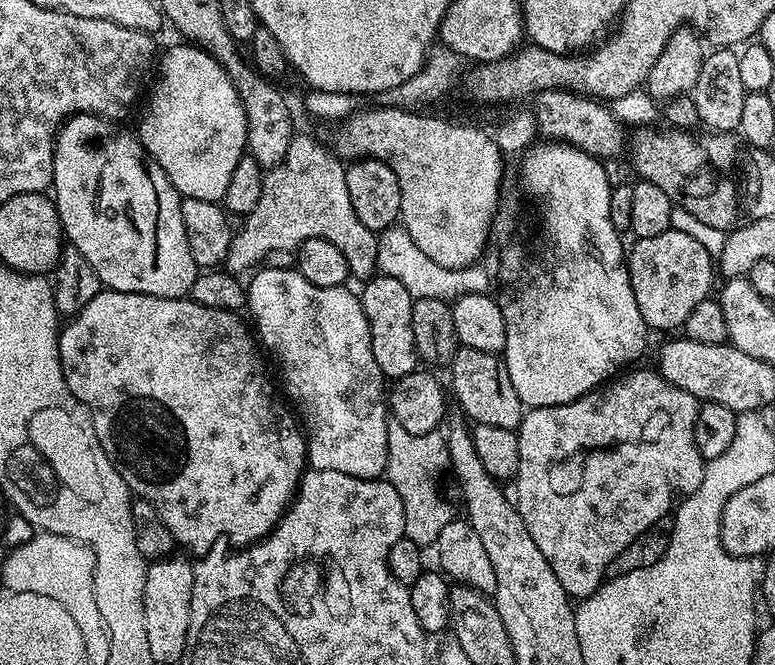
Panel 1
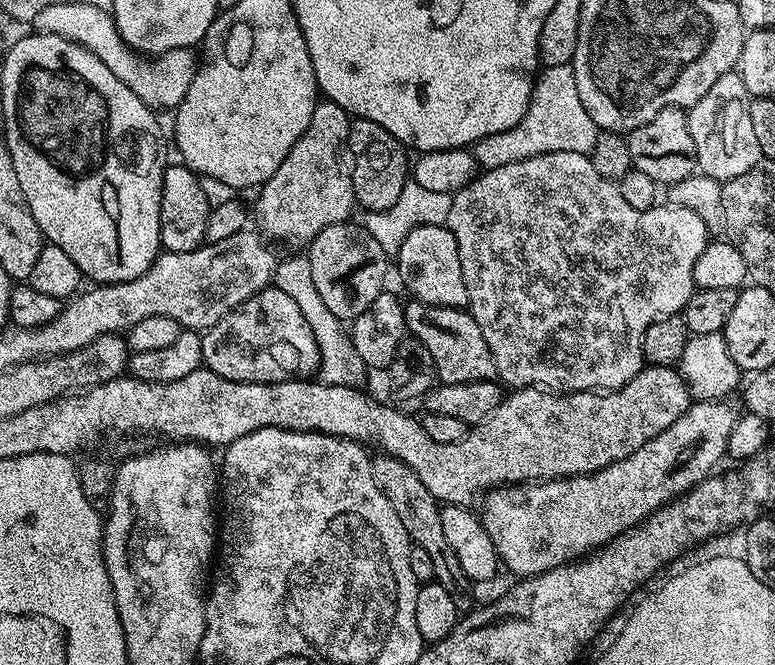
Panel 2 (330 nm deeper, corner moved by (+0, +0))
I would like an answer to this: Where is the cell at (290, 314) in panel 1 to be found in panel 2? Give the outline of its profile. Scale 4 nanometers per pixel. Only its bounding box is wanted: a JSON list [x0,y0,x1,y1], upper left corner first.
[201,286,320,384]

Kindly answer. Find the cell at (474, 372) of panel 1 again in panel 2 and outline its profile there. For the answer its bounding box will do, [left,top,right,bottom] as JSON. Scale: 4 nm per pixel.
[403,298,496,383]

